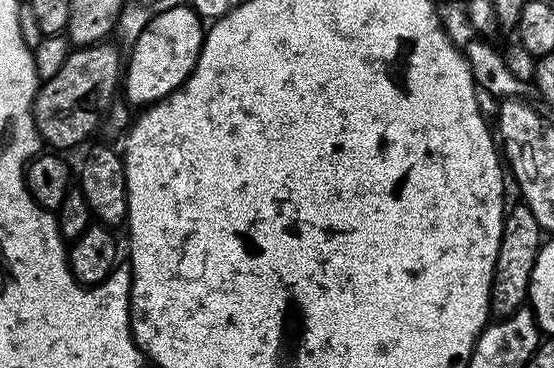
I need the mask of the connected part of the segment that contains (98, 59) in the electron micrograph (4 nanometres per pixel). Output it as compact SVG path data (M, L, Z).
M112 43L73 48L66 63L62 63L62 71L37 88L32 118L45 146L56 151L75 150L77 145L85 144L91 138L88 136L99 127L100 116L109 112L112 96L116 89L118 93L122 81L122 57L120 61L119 51L108 44Z

